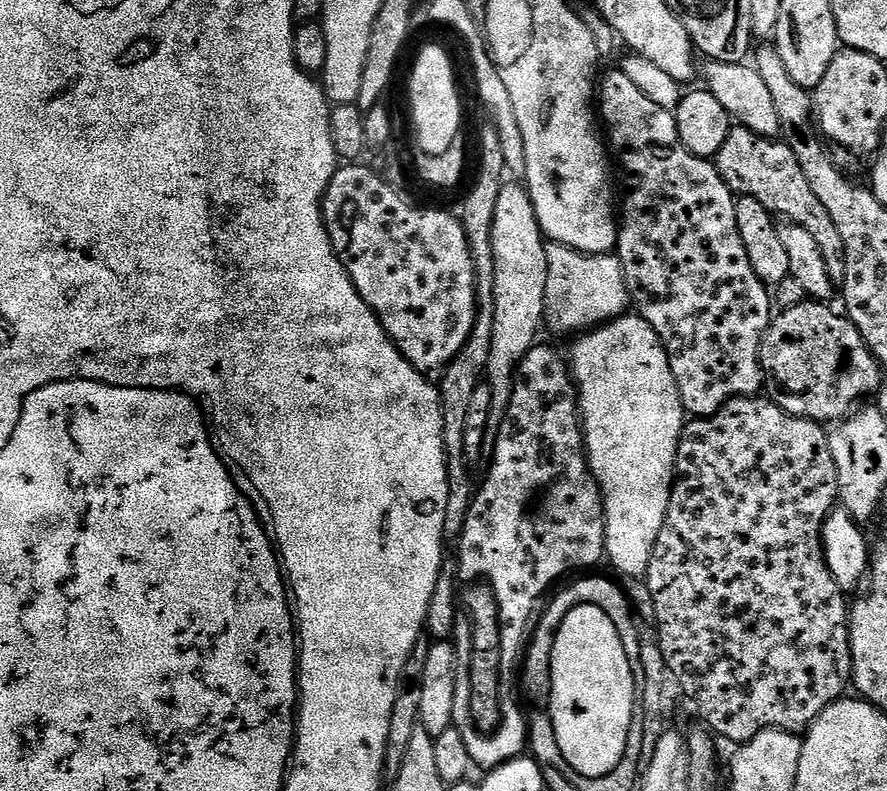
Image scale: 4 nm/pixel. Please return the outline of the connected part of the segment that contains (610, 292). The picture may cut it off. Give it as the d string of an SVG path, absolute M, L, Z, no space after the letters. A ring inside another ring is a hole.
M547 241L547 280L544 299L544 324L568 334L599 327L622 316L631 305L620 257L615 253L590 255L556 241Z

